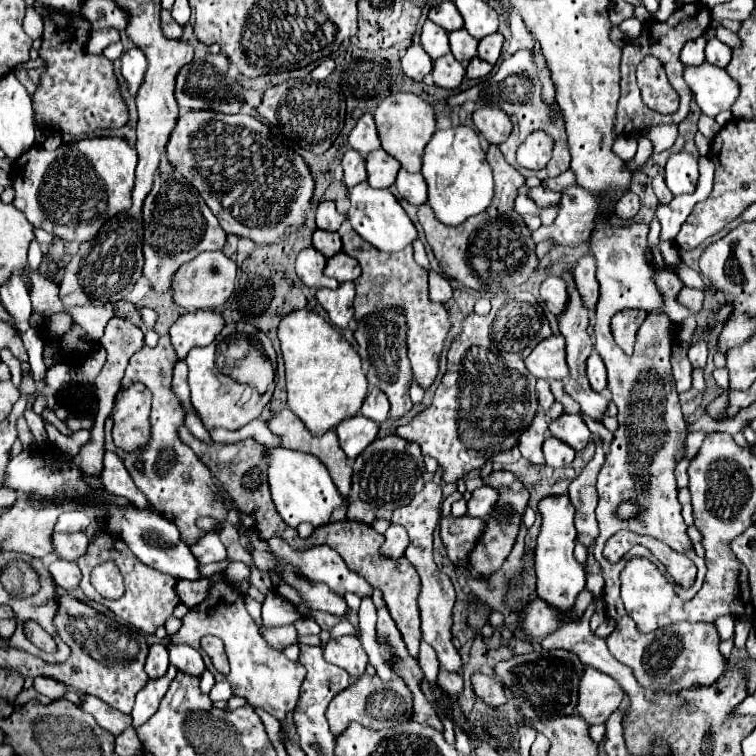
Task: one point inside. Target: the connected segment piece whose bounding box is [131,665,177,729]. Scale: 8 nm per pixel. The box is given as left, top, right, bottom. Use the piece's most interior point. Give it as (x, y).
(147, 701)

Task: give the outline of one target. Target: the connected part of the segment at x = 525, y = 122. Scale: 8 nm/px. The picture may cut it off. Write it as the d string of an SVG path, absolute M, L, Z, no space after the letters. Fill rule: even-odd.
M517 51L513 53L511 57L505 57L499 65L499 69L489 77L489 105L493 107L499 107L503 109L509 119L513 121L515 129L511 131L509 139L503 141L499 145L501 153L505 155L505 161L509 165L513 165L515 169L521 171L521 175L525 177L539 177L541 181L543 179L549 179L549 177L557 177L559 173L567 171L569 169L569 161L571 161L571 155L569 155L569 149L567 149L567 137L565 137L565 127L563 127L563 119L559 115L557 123L549 123L549 117L547 117L547 109L541 101L541 85L537 81L537 69L535 69L535 63L533 63L533 57L531 57L531 51ZM535 131L545 131L551 139L553 139L553 159L547 163L545 169L541 171L529 171L529 169L523 169L519 167L519 163L515 161L515 151L517 147Z

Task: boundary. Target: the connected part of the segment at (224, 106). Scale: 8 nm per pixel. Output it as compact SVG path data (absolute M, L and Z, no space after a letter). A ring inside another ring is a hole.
M223 53L219 55L205 55L203 59L193 59L189 65L185 65L177 77L175 97L179 103L179 109L215 109L221 113L237 113L243 105L239 97L239 85L229 77L229 61Z

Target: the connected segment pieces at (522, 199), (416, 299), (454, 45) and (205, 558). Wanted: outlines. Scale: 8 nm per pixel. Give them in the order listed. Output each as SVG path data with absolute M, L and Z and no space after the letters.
M521 191L521 193L517 195L517 199L515 199L515 211L517 211L517 213L527 213L527 211L531 211L531 213L539 215L539 207L535 207L535 203L525 195L525 191Z
M345 221L343 227L339 229L341 241L343 241L343 253L355 257L363 269L361 277L355 281L357 295L353 301L355 309L355 319L361 319L377 309L383 307L401 307L405 311L409 331L407 331L407 347L409 347L409 361L413 367L413 379L427 389L435 375L437 375L437 363L439 363L439 353L445 341L445 335L449 331L449 317L447 309L439 303L429 301L427 295L427 271L419 267L413 259L413 249L405 247L403 251L397 253L383 253L377 251L371 243L361 239L351 225Z
M465 29L451 31L449 43L451 43L451 53L455 55L455 59L459 63L463 63L463 67L477 55L477 43L479 41L473 39Z
M205 535L197 545L191 547L195 553L195 559L205 565L205 563L215 563L215 561L223 561L225 559L225 547L219 539L219 535Z

